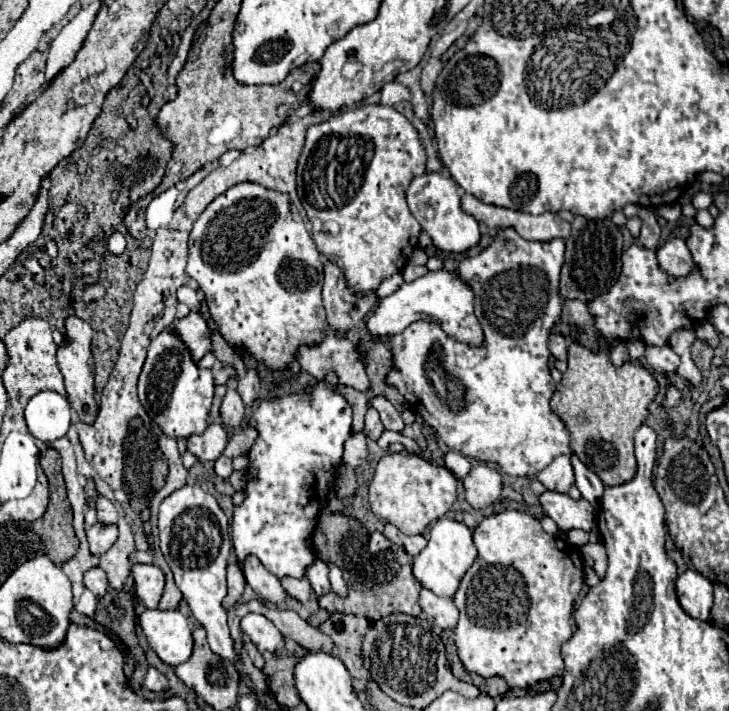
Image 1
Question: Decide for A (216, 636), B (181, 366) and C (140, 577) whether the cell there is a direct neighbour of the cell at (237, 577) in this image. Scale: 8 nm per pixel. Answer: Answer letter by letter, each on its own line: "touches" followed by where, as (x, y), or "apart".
A: touches (226, 585)
B: apart
C: apart

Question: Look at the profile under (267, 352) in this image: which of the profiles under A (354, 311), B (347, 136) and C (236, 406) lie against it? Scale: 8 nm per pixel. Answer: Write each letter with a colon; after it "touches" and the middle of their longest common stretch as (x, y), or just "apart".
A: touches (321, 297)
B: touches (312, 238)
C: apart

